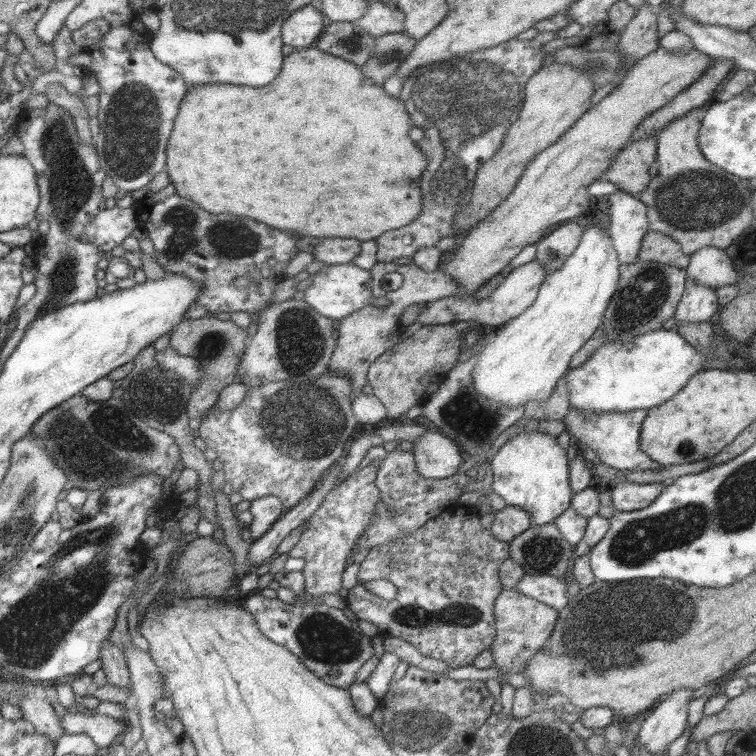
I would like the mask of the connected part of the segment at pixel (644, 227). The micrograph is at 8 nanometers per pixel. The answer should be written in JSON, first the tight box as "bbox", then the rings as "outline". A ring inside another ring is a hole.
{"bbox":[607,191,650,264],"outline":[[[623,191],[608,195],[609,227],[607,236],[620,264],[631,264],[638,258],[643,236],[650,229],[646,206],[635,196]]]}

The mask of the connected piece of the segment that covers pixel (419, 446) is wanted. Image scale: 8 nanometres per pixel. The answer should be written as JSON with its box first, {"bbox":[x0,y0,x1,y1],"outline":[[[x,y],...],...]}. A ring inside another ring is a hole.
{"bbox":[412,431,465,478],"outline":[[[425,431],[412,444],[415,471],[423,478],[448,478],[456,473],[465,459],[455,442],[439,431]]]}

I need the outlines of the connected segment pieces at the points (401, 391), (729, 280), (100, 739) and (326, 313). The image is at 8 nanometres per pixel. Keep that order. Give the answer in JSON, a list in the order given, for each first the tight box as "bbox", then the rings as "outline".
[{"bbox":[366,323,462,418],"outline":[[[450,323],[422,325],[411,336],[398,341],[383,354],[380,354],[366,372],[366,381],[371,386],[371,394],[385,407],[386,416],[397,418],[411,408],[419,405],[426,396],[427,386],[433,384],[457,362],[462,352],[462,335]]]},{"bbox":[684,246,739,289],"outline":[[[715,246],[701,247],[692,252],[684,270],[691,280],[714,289],[733,284],[739,277],[726,249]]]},{"bbox":[59,710,127,748],"outline":[[[68,710],[63,717],[59,716],[59,726],[65,734],[86,734],[98,746],[98,748],[108,747],[112,744],[115,736],[123,736],[127,730],[127,722],[125,719],[113,719],[108,716],[93,713],[93,715],[85,714],[85,710]]]},{"bbox":[302,263,373,320],"outline":[[[353,263],[326,265],[323,270],[313,274],[311,285],[303,290],[302,299],[321,316],[341,320],[373,302],[371,287],[372,278],[368,270],[363,270]]]}]

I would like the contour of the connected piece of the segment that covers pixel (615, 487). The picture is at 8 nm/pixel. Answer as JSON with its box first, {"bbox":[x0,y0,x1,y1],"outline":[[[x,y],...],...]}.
{"bbox":[609,479,663,512],"outline":[[[617,479],[609,488],[611,501],[615,511],[631,512],[631,510],[643,510],[659,496],[663,490],[661,483],[635,484]]]}

